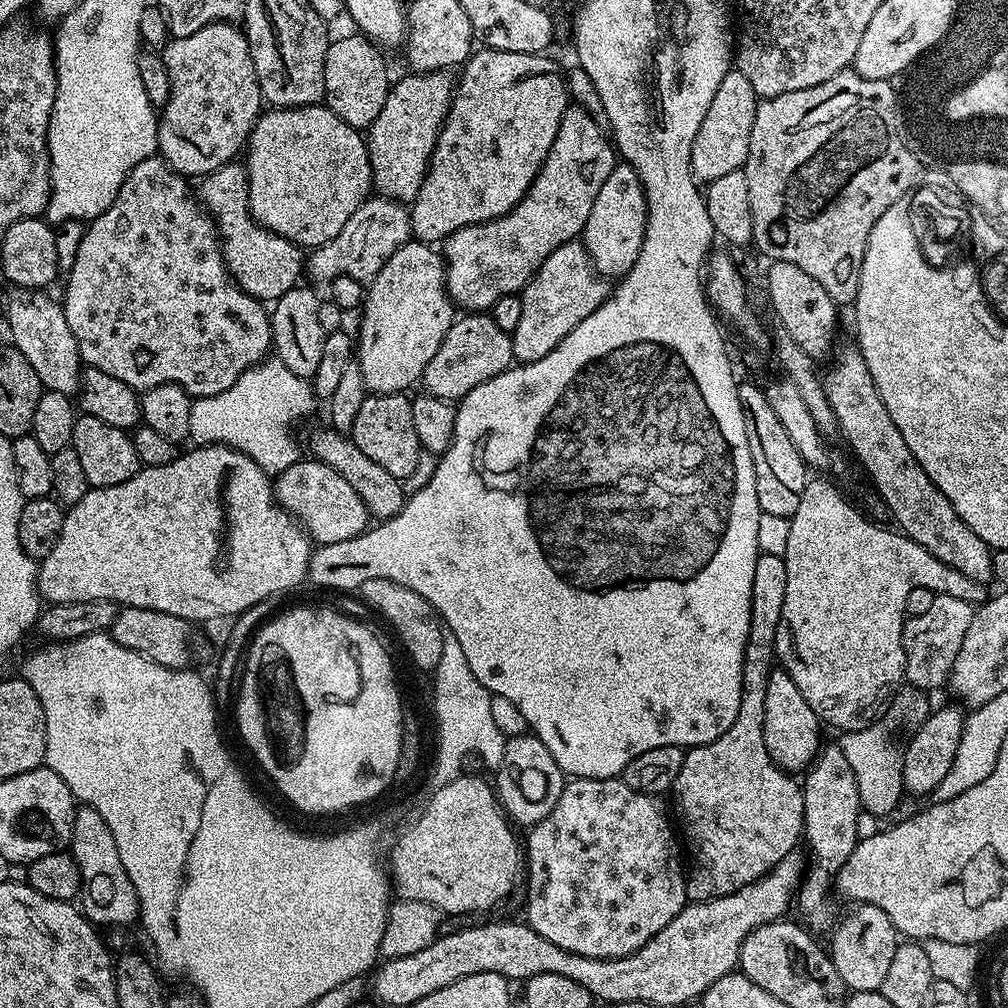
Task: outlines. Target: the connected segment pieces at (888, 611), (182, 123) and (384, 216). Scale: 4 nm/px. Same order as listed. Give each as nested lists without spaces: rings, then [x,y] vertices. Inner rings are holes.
[[[828,478],[809,479],[806,490],[802,490],[802,502],[798,502],[798,510],[790,517],[790,539],[786,545],[786,554],[783,556],[786,562],[786,602],[782,602],[782,622],[778,622],[778,634],[776,635],[776,660],[779,667],[794,678],[794,686],[798,686],[802,698],[810,702],[810,710],[825,725],[833,724],[840,728],[841,733],[862,730],[866,726],[875,724],[881,716],[884,715],[885,708],[892,702],[892,697],[900,689],[900,685],[905,683],[906,677],[904,667],[906,666],[906,654],[902,646],[902,630],[906,619],[906,597],[910,595],[910,590],[915,588],[929,588],[937,594],[951,594],[962,598],[968,604],[979,606],[989,599],[989,589],[982,582],[974,582],[974,578],[966,578],[958,570],[946,566],[946,562],[938,562],[930,550],[918,546],[910,537],[904,535],[899,530],[893,530],[891,527],[883,528],[880,524],[875,524],[872,520],[867,520],[834,485]]]
[[[232,22],[202,26],[189,36],[169,39],[162,49],[162,59],[170,74],[170,98],[158,116],[159,155],[182,177],[203,178],[223,164],[233,163],[245,151],[248,135],[262,115],[261,73],[256,72],[248,40]]]
[[[373,195],[350,214],[350,222],[330,238],[321,248],[307,257],[306,264],[318,279],[330,282],[339,276],[349,276],[361,282],[370,282],[386,266],[390,254],[408,243],[412,236],[412,217],[409,209],[399,200],[387,200]],[[312,256],[312,257],[311,257]]]

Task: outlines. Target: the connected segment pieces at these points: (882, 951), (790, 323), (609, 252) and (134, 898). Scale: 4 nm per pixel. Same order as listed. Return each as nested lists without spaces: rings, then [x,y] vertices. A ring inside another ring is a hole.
[[[863,902],[857,903],[853,908],[856,909],[844,921],[841,919],[831,933],[833,936],[830,955],[834,970],[838,970],[838,978],[842,978],[849,993],[878,992],[886,978],[890,961],[894,958],[898,933],[894,922],[886,918],[886,910]]]
[[[773,260],[767,266],[768,300],[772,303],[773,314],[780,319],[779,327],[790,334],[790,338],[794,338],[806,354],[820,358],[836,336],[837,304],[830,294],[826,294],[826,290],[822,290],[822,286],[818,286],[818,282],[814,282],[814,278],[810,278],[810,274],[806,274],[806,270],[798,270],[794,262]]]
[[[617,163],[610,170],[610,178],[602,182],[602,190],[598,190],[598,198],[594,198],[590,218],[586,218],[582,233],[584,249],[588,251],[588,257],[601,276],[622,278],[632,269],[634,262],[638,262],[647,221],[648,203],[638,174],[629,164]]]
[[[87,806],[77,807],[70,854],[80,875],[78,900],[84,915],[93,925],[113,928],[124,928],[132,923],[135,925],[140,915],[140,899],[134,890],[134,882],[130,882],[130,874],[126,874],[126,866],[122,866],[118,842],[114,842],[114,834],[98,810]]]

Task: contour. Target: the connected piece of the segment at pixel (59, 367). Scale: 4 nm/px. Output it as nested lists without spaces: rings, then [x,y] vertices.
[[[16,288],[8,296],[8,305],[4,308],[4,316],[8,319],[8,332],[12,347],[17,348],[34,366],[34,374],[38,374],[41,389],[58,394],[75,397],[80,391],[80,373],[82,361],[78,342],[74,334],[70,334],[70,322],[66,322],[63,307],[48,297],[44,290]]]

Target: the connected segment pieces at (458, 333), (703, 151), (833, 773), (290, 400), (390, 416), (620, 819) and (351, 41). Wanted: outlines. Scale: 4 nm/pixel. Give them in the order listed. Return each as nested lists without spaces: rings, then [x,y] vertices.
[[[464,314],[450,326],[438,354],[430,358],[422,377],[423,391],[434,398],[459,402],[474,386],[513,367],[512,338],[503,332],[488,314]]]
[[[735,70],[722,78],[722,86],[718,86],[718,94],[714,94],[714,102],[710,102],[710,110],[706,110],[706,118],[702,118],[702,126],[698,126],[698,134],[692,143],[692,175],[697,181],[707,182],[714,178],[723,178],[730,170],[743,168],[750,150],[750,130],[754,130],[754,114],[758,97],[754,86],[750,86],[746,74]]]
[[[825,743],[821,747],[815,760],[803,773],[802,791],[804,794],[802,840],[805,845],[808,843],[807,855],[810,857],[810,863],[798,889],[798,908],[800,904],[800,912],[805,920],[803,923],[809,929],[828,927],[831,929],[837,916],[836,904],[828,897],[828,888],[830,892],[846,858],[850,858],[857,840],[862,836],[862,831],[860,832],[862,809],[858,798],[858,782],[854,782],[854,770],[850,770],[850,761],[846,759],[846,754],[840,749],[839,743]]]
[[[265,358],[243,372],[230,390],[193,399],[188,434],[197,445],[225,444],[254,458],[264,472],[278,474],[302,458],[292,431],[303,416],[311,414],[312,404],[312,385],[305,377],[286,370],[281,360]]]
[[[391,392],[385,396],[379,394],[365,395],[362,406],[352,423],[350,439],[366,458],[378,462],[378,466],[390,470],[394,478],[404,481],[410,474],[414,474],[414,466],[418,466],[421,446],[418,433],[414,431],[414,414],[412,400],[407,395]]]
[[[572,778],[567,781],[562,790],[562,798],[558,798],[558,806],[550,810],[542,822],[531,825],[528,836],[528,848],[526,844],[526,876],[528,872],[528,917],[526,923],[546,942],[554,942],[562,946],[562,950],[570,950],[570,954],[582,954],[588,958],[622,958],[634,954],[658,930],[662,930],[671,920],[677,916],[684,905],[689,903],[688,881],[686,879],[686,864],[680,861],[680,848],[676,845],[678,832],[672,829],[668,816],[664,813],[661,801],[655,796],[647,796],[638,790],[630,790],[630,786],[624,784],[623,779],[595,780],[594,778]]]
[[[355,35],[344,36],[341,40],[333,39],[328,45],[323,103],[351,128],[366,130],[378,118],[382,105],[386,103],[390,79],[388,80],[388,68],[384,65],[385,53],[367,36]]]

